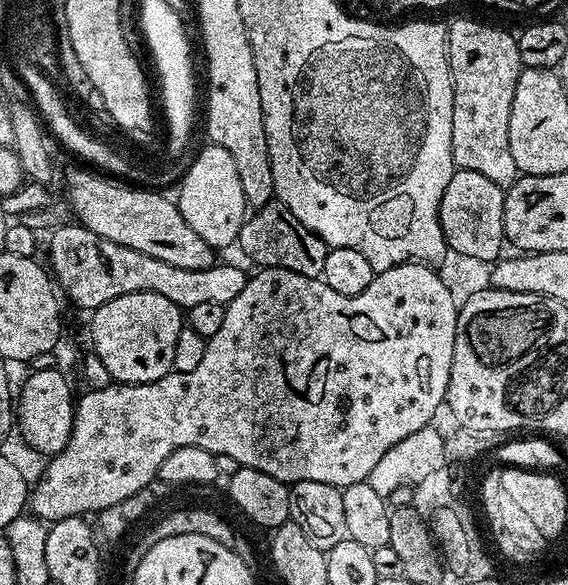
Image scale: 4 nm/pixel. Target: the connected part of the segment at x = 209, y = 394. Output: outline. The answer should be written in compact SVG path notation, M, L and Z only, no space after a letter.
M409 262L385 272L377 272L373 275L370 286L366 286L366 290L362 290L362 294L357 296L338 294L338 290L330 290L330 286L326 286L323 279L303 276L285 268L261 267L257 272L260 272L257 276L249 275L242 294L238 294L238 298L226 305L222 330L207 337L206 354L202 354L202 363L195 370L171 371L167 376L145 384L113 382L105 388L85 391L85 396L75 401L76 416L72 420L72 433L66 446L45 463L39 480L31 489L31 515L45 522L55 522L71 516L84 516L88 512L97 514L115 503L122 503L124 499L149 487L159 477L162 462L166 462L170 453L182 446L198 446L213 454L230 454L230 458L238 458L243 467L262 470L285 482L326 482L343 490L352 484L365 483L370 470L378 466L382 454L386 454L390 446L398 446L398 442L410 438L410 434L429 427L431 419L434 418L434 410L448 399L450 368L454 362L454 338L458 326L458 302L446 288L446 282L435 267L423 262Z

